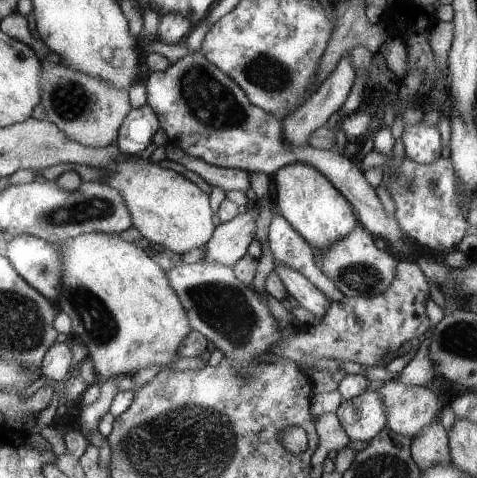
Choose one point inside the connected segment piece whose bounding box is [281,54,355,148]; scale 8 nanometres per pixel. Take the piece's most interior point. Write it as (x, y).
(315, 111)

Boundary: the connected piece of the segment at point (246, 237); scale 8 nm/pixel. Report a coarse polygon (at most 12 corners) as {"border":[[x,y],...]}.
{"border":[[256,204],[218,225],[204,260],[233,267],[257,238]]}

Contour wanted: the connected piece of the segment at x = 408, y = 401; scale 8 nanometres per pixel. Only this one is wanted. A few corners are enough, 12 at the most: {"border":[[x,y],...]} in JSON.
{"border":[[386,381],[387,427],[411,440],[440,418],[428,387]]}

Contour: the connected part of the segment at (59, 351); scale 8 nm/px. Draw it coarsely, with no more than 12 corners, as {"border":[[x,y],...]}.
{"border":[[54,343],[41,362],[43,376],[65,383],[74,370],[72,350]]}

